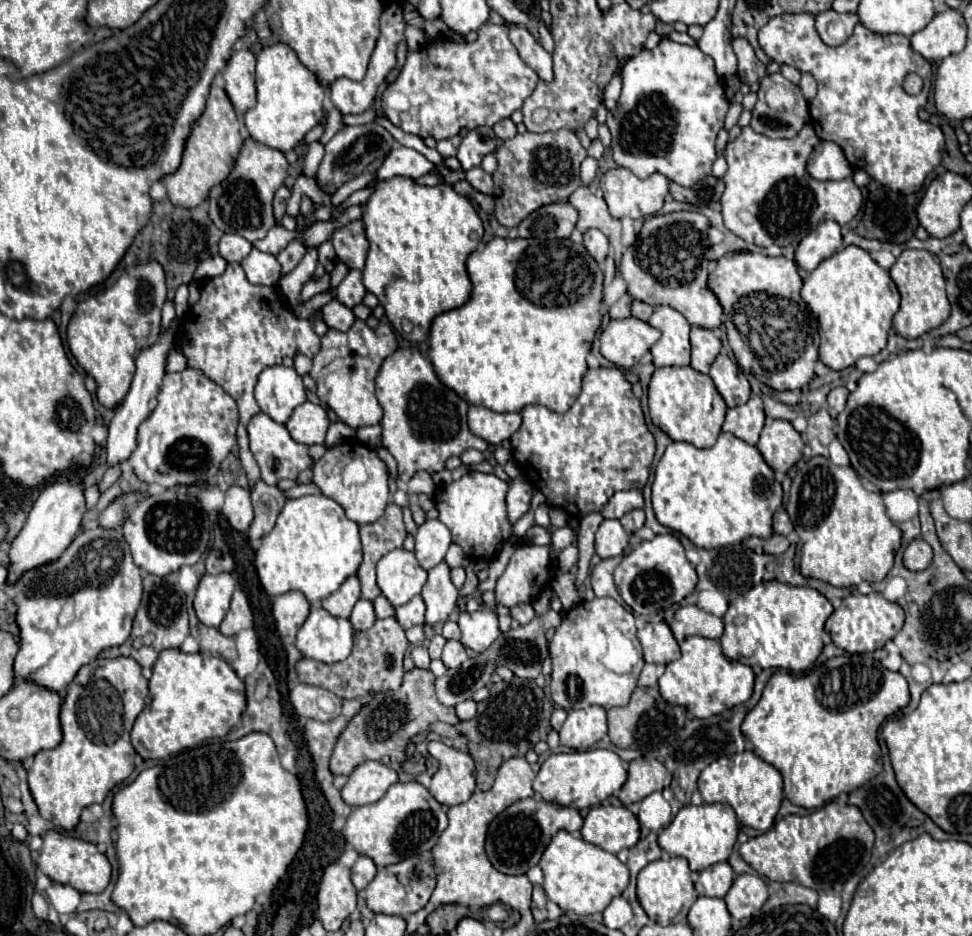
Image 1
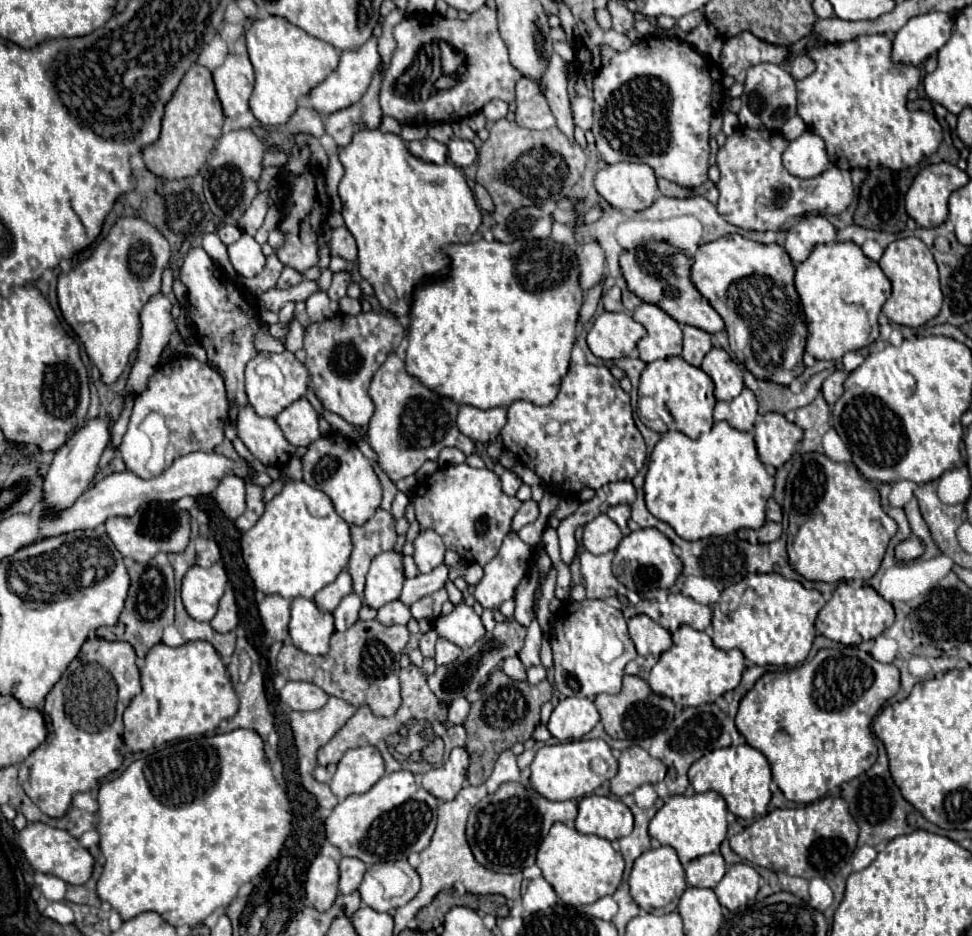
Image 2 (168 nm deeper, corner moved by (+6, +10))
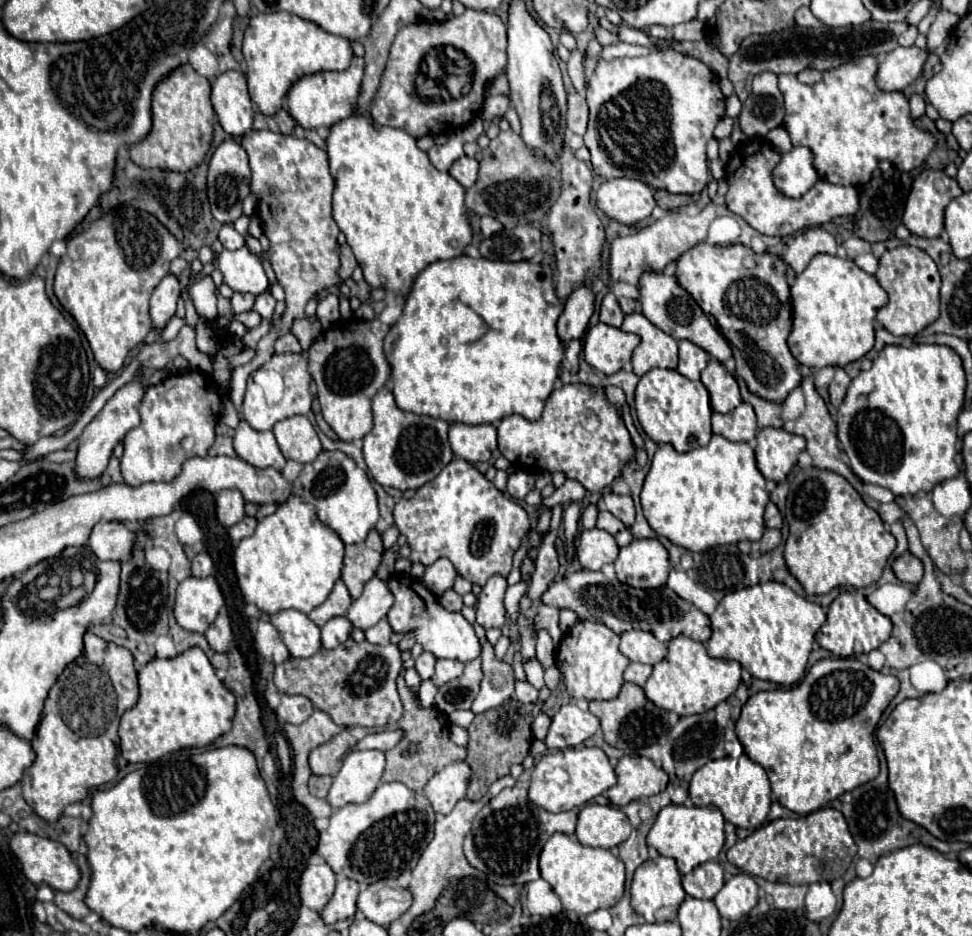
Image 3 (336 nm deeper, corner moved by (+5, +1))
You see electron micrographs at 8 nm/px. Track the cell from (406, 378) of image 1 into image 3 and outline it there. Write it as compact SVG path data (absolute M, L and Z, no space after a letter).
M384 386L378 390L378 394L372 400L372 412L374 412L374 428L364 436L364 460L368 470L372 472L374 480L378 484L382 484L384 488L392 486L398 490L408 490L408 488L418 488L426 482L430 482L432 478L436 478L440 474L440 470L454 458L452 448L448 444L448 428L450 424L446 420L440 418L432 418L432 416L418 416L412 412L404 412L396 406L394 394Z

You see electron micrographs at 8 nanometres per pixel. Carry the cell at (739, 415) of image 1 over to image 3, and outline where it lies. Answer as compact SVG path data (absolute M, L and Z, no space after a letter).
M742 402L730 414L712 414L712 430L732 442L750 442L756 436L756 414L752 406Z

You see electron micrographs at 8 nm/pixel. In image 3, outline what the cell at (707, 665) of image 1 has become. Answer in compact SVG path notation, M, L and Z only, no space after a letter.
M676 636L668 644L668 656L654 666L652 676L648 678L644 692L650 702L660 706L662 710L676 712L678 716L702 714L706 710L716 708L728 696L732 696L740 684L742 666L736 660L720 660L710 658L704 644L696 642L688 636Z

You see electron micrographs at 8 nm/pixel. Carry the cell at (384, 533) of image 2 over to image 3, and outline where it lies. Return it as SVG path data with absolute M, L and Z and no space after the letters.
M372 528L362 544L348 544L342 568L342 580L350 590L350 596L360 598L364 584L376 576L378 566L386 554L382 532Z

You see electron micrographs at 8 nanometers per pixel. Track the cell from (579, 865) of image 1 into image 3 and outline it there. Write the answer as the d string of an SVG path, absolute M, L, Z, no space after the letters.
M556 832L540 852L540 876L562 900L564 910L590 914L600 908L612 908L624 894L624 864L606 848L580 844L574 836Z

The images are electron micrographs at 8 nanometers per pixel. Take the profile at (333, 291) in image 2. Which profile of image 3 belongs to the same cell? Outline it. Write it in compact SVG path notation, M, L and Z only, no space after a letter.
M328 294L324 300L318 302L318 310L316 310L318 320L322 322L324 330L330 328L332 324L336 324L340 320L340 312L338 312L338 296L336 294Z

